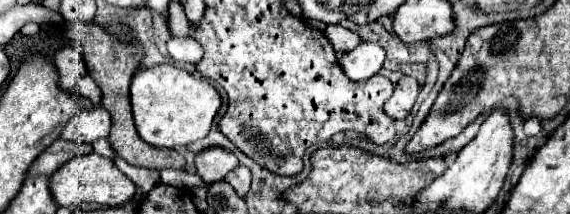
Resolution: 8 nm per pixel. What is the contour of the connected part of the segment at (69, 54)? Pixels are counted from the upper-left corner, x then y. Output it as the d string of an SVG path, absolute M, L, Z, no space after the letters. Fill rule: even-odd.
M77 44L62 48L55 55L53 65L59 73L59 89L63 91L71 91L77 85L77 81L87 73L81 49Z

